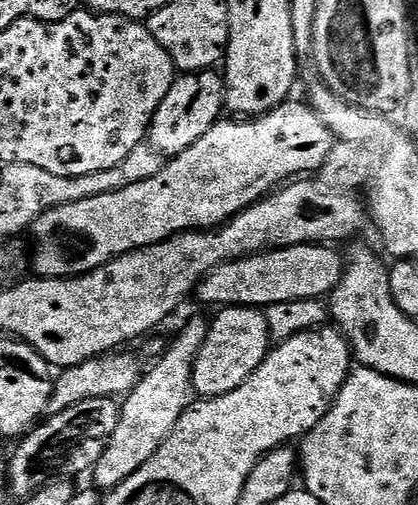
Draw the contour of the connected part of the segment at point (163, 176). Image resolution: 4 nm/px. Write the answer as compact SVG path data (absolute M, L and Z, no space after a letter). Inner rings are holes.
M288 99L282 105L278 105L271 110L270 113L260 113L252 116L250 119L220 120L209 131L205 131L205 135L201 135L201 139L197 139L197 143L193 143L193 147L189 147L185 151L178 153L176 157L170 158L152 177L145 178L141 183L126 184L121 189L111 190L110 193L91 193L86 197L80 197L78 201L70 201L42 213L29 228L29 235L31 235L31 261L35 264L36 271L39 272L36 274L43 279L82 277L84 273L91 273L94 269L100 269L102 265L107 265L117 257L123 257L126 253L134 253L137 249L148 249L151 245L160 245L162 241L168 241L169 238L176 237L179 233L206 231L221 226L226 221L237 216L242 209L248 209L256 201L262 201L276 187L282 186L300 175L311 175L314 169L317 169L317 171L322 170L333 144L330 128L321 121L321 117L311 109L309 104L295 100Z

